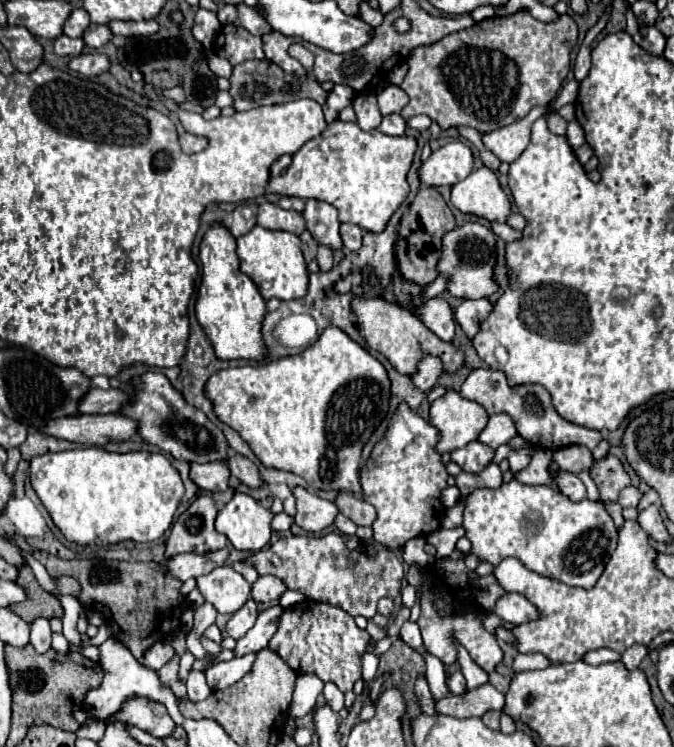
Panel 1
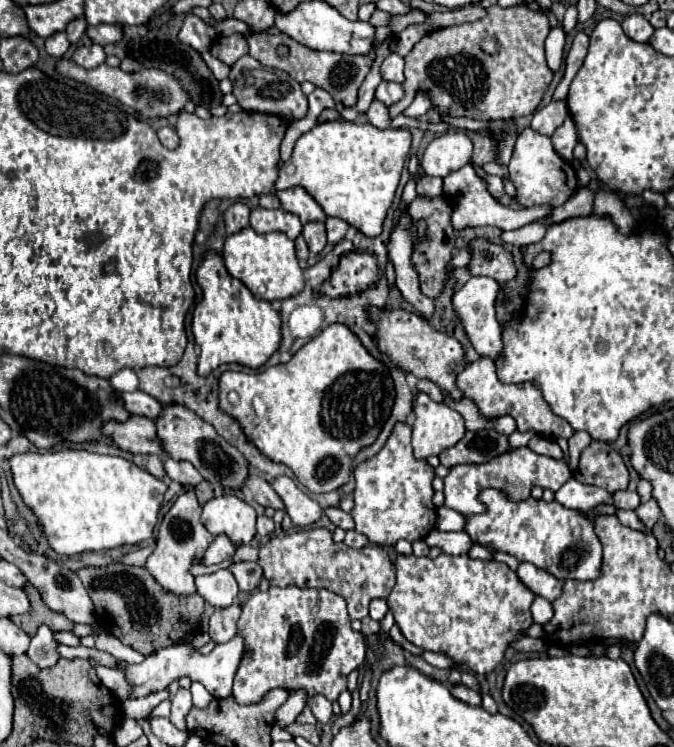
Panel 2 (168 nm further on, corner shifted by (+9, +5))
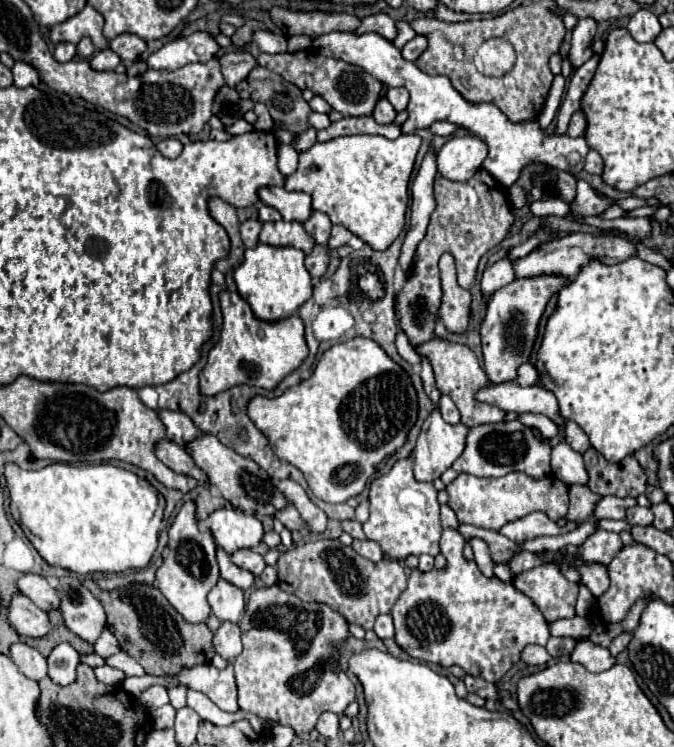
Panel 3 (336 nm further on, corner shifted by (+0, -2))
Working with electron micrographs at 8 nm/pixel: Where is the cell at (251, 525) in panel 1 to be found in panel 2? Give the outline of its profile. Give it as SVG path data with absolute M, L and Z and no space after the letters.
M225 493L205 503L201 523L209 533L225 533L235 545L247 545L255 537L255 509L233 493Z

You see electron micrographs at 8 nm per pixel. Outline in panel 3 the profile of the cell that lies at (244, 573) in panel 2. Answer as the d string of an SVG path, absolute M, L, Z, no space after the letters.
M216 546L216 560L218 560L218 566L220 566L220 578L224 578L226 582L230 582L230 584L234 584L234 586L238 586L242 590L252 586L254 576L250 572L242 570L242 568L238 568L230 560L230 556L222 548L218 548L218 546Z

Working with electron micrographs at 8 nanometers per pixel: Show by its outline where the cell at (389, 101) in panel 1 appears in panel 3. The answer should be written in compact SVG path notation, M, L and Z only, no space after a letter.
M388 88L386 98L390 100L390 104L394 106L396 112L402 112L402 110L406 110L406 106L408 106L410 94L406 92L406 88Z

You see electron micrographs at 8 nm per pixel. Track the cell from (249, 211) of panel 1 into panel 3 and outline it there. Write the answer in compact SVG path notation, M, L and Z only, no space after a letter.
M246 220L240 226L240 234L242 234L242 240L244 240L246 248L256 248L258 246L260 230L262 230L262 222L260 220Z

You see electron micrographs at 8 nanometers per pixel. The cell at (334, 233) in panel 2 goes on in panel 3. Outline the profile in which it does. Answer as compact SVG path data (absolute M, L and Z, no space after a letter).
M336 224L332 226L332 234L330 234L330 240L328 240L328 248L340 248L344 244L348 244L352 238L352 232L342 226L342 224Z

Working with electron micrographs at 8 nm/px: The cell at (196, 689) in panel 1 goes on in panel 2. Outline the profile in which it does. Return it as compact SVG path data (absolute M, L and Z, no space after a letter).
M179 687L177 695L173 697L173 707L171 707L171 717L169 717L171 723L173 723L177 729L181 729L181 731L187 729L187 727L185 727L185 715L189 713L191 707L193 707L193 703L191 703L191 691Z

